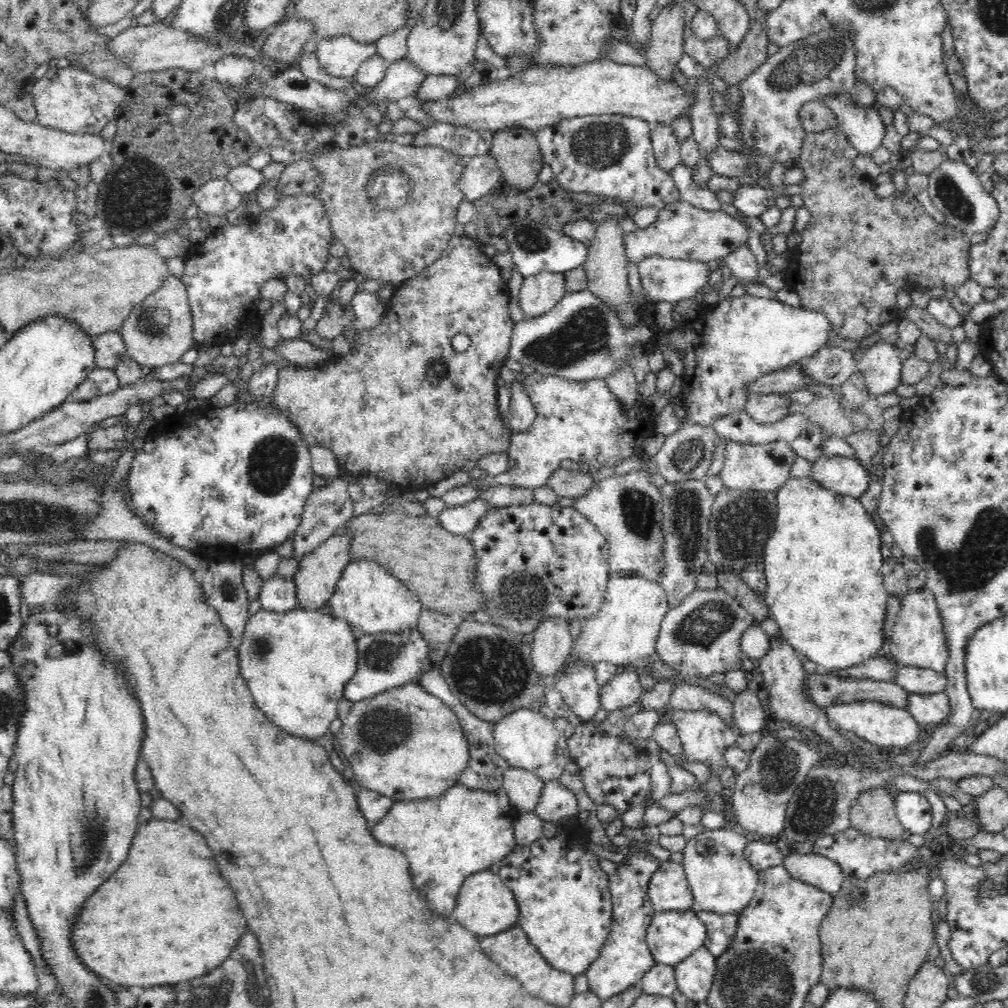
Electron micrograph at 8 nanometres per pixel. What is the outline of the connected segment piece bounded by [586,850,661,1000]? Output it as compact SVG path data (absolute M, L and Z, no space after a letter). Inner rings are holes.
M642 850L638 854L627 855L627 859L626 864L618 864L616 872L610 875L612 926L598 958L586 972L589 990L594 991L602 1000L640 982L646 972L657 963L646 942L646 934L657 913L649 900L649 882L661 862L654 855Z

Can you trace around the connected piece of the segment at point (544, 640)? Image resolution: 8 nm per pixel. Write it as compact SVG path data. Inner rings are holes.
M546 618L541 620L532 633L534 667L538 673L552 679L563 669L573 649L574 638L570 632L571 622L565 618Z

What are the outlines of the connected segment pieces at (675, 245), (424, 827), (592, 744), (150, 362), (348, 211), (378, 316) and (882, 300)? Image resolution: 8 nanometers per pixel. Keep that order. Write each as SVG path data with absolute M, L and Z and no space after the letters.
M680 201L670 204L664 210L658 212L656 222L646 226L646 228L636 228L634 231L623 236L624 250L626 250L627 268L636 268L651 255L666 259L675 260L696 260L697 262L716 263L718 260L726 259L729 255L736 253L743 247L749 247L748 238L750 238L749 225L746 226L738 217L730 216L723 210L705 211L693 207L688 202Z
M456 781L454 784L451 784L446 788L445 791L442 791L436 796L416 800L395 801L386 816L383 816L377 823L375 823L374 836L378 836L378 840L384 842L384 844L394 844L396 848L402 848L402 852L406 852L406 856L408 856L408 860L410 860L410 868L412 868L412 872L414 872L414 880L416 880L418 888L422 888L422 892L426 892L428 900L434 904L434 908L438 908L438 912L452 914L454 908L456 908L456 898L458 898L458 894L460 894L460 886L462 886L462 882L466 880L466 877L475 872L488 870L492 864L498 864L505 856L508 856L508 854L513 851L513 848L517 845L513 825L517 817L518 813L511 806L508 795L504 789L494 789L493 791L488 791L488 789L473 789Z
M584 721L574 727L572 736L567 738L567 747L571 759L578 766L577 774L580 774L580 780L584 784L584 792L588 794L588 798L598 806L608 804L608 806L616 808L618 812L620 824L614 819L608 825L608 836L610 838L614 838L622 832L625 827L621 818L622 814L640 801L646 800L651 786L651 773L648 772L650 764L640 762L636 758L630 758L630 752L636 752L636 748L630 742L619 740L618 737L607 734L594 721Z
M171 275L164 286L146 298L139 308L134 306L118 332L124 335L127 355L138 361L141 367L147 366L154 370L180 362L188 350L198 347L186 285L180 278Z
M388 140L371 141L348 151L320 148L308 153L306 158L317 166L325 179L316 196L328 207L332 231L338 241L348 248L349 261L354 270L369 278L400 286L434 265L453 240L457 208L465 199L459 181L467 159L439 147L403 146Z
M358 290L351 300L351 307L361 330L374 330L385 320L388 306L377 297L377 293Z
M838 125L804 136L795 166L804 173L801 197L803 206L812 216L801 232L802 242L790 249L793 261L783 273L786 286L798 293L801 306L826 313L830 323L834 323L832 334L849 341L868 338L883 324L894 320L900 311L896 309L896 296L900 290L910 293L918 286L955 289L964 284L970 277L968 258L971 258L972 249L970 235L934 220L907 188L899 190L902 193L880 198L875 182L857 174L854 164L860 156Z

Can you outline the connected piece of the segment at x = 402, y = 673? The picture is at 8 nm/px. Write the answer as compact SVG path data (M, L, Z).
M414 626L408 632L378 632L358 638L358 674L346 684L344 692L352 703L372 698L377 694L400 688L406 684L419 684L421 676L434 668L431 661L431 644L421 630Z

